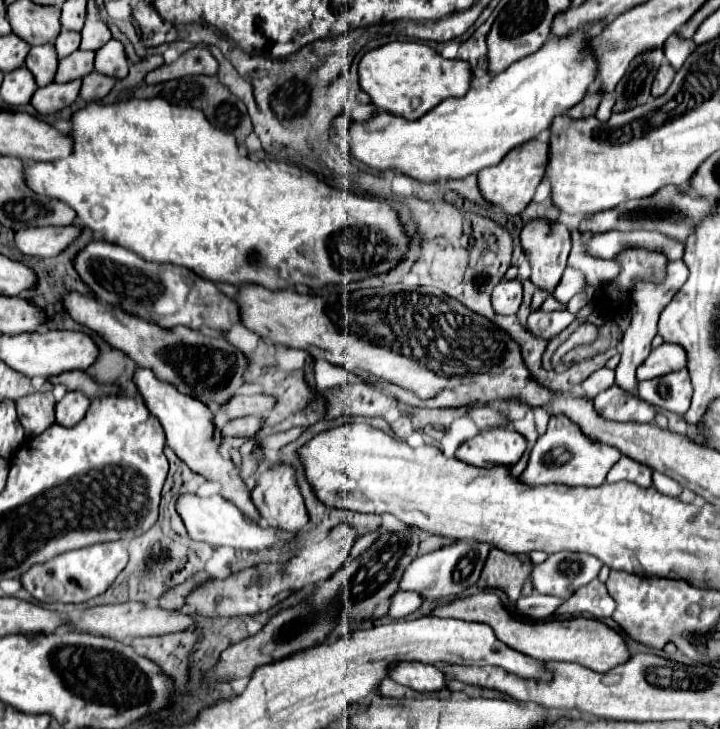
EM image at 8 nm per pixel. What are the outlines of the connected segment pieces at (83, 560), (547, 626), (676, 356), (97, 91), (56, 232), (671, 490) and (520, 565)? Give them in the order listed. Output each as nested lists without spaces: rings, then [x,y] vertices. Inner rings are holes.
[[[126,540],[106,542],[88,546],[82,550],[72,550],[60,554],[44,564],[32,566],[20,580],[24,590],[28,590],[36,600],[52,604],[52,602],[88,602],[90,598],[106,592],[106,588],[116,580],[116,576],[124,570],[128,562]]]
[[[478,592],[478,594],[466,596],[466,598],[450,598],[444,604],[440,604],[438,608],[434,608],[430,616],[458,618],[458,620],[466,620],[466,622],[488,624],[494,630],[496,638],[502,640],[506,646],[510,646],[530,658],[542,660],[542,662],[548,662],[548,660],[576,662],[576,664],[586,666],[596,672],[608,672],[610,668],[626,662],[630,656],[622,634],[614,632],[600,620],[592,620],[592,618],[556,618],[556,620],[540,620],[540,622],[522,620],[522,618],[514,616],[502,604],[502,600],[492,592]]]
[[[662,344],[650,352],[650,356],[638,366],[636,378],[638,382],[642,380],[652,380],[660,378],[664,374],[682,370],[686,366],[686,352],[678,344]]]
[[[92,72],[82,80],[82,90],[80,90],[80,98],[86,102],[92,100],[102,100],[104,96],[110,94],[110,90],[114,88],[116,80],[110,76],[104,76],[100,72]]]
[[[44,226],[44,228],[28,228],[16,232],[16,244],[22,254],[52,258],[64,252],[78,236],[80,226]]]
[[[654,472],[652,478],[654,478],[654,488],[658,492],[662,492],[666,496],[680,496],[682,494],[682,488],[672,478],[668,478],[668,476],[660,474],[660,472]]]
[[[492,546],[490,556],[484,564],[482,576],[478,580],[480,588],[500,588],[508,594],[510,600],[518,600],[528,574],[532,572],[532,562],[526,554],[504,554]]]

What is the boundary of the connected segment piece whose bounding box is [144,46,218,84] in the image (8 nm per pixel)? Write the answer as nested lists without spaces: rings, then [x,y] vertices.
[[[194,46],[188,52],[184,52],[170,66],[164,64],[164,66],[152,70],[150,74],[146,74],[144,84],[160,84],[160,82],[168,82],[168,80],[176,80],[176,78],[184,78],[184,76],[192,76],[192,74],[214,76],[216,72],[218,72],[218,62],[210,54],[210,50],[204,46]]]

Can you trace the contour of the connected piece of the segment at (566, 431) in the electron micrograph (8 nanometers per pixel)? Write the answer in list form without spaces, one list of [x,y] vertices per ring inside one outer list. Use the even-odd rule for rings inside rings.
[[[566,416],[550,418],[548,430],[532,448],[530,462],[522,474],[528,484],[566,484],[566,486],[600,486],[606,482],[608,470],[620,460],[620,450],[586,438]]]

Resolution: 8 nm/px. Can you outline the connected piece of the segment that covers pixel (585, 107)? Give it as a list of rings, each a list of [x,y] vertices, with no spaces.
[[[600,92],[586,94],[580,104],[576,104],[572,110],[568,110],[568,116],[570,118],[588,118],[588,116],[594,116],[596,110],[598,110],[600,100],[602,100],[602,94]]]

